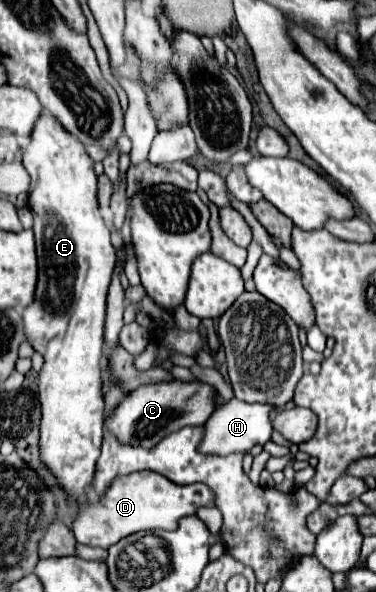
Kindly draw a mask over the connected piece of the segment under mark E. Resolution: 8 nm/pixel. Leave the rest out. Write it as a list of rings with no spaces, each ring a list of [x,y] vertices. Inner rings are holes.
[[[42,115],[30,133],[30,143],[22,149],[22,165],[30,173],[32,187],[28,207],[34,215],[34,235],[38,253],[38,287],[36,299],[24,309],[24,327],[32,347],[44,355],[44,367],[40,371],[40,453],[48,469],[56,475],[66,493],[80,501],[86,497],[86,487],[92,485],[94,465],[102,445],[102,333],[106,317],[106,293],[110,277],[116,265],[116,251],[112,255],[110,231],[98,211],[94,161],[86,153],[84,145],[66,133],[58,119]]]

